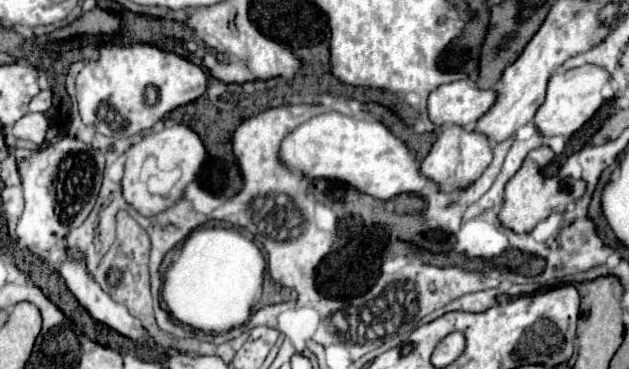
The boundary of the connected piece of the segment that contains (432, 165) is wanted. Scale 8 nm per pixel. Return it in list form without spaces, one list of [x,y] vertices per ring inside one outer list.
[[[449,125],[441,131],[429,155],[421,161],[421,175],[433,179],[443,191],[453,191],[473,183],[487,169],[491,159],[493,159],[493,147],[483,133],[473,129],[463,129],[459,125]]]

